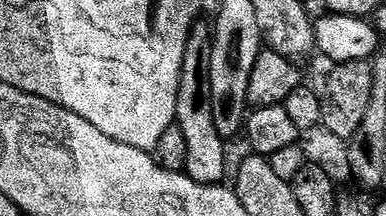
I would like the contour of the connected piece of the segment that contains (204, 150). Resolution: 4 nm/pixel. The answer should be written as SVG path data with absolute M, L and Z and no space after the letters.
M203 23L194 24L189 34L189 42L181 66L183 77L179 80L175 123L179 125L181 134L185 134L185 143L188 148L185 157L185 174L193 178L193 182L223 184L227 176L228 145L223 135L217 130L217 122L213 118L211 79L209 78L209 66L213 66L213 28L210 23Z

